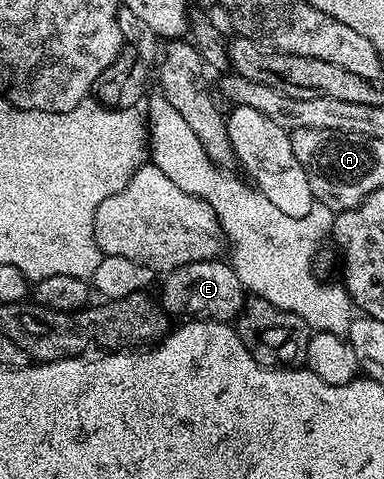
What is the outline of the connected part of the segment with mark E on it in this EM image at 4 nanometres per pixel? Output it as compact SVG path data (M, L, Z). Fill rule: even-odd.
M222 259L197 261L171 269L163 276L162 308L171 316L184 315L223 323L235 320L245 310L246 290L229 262Z

